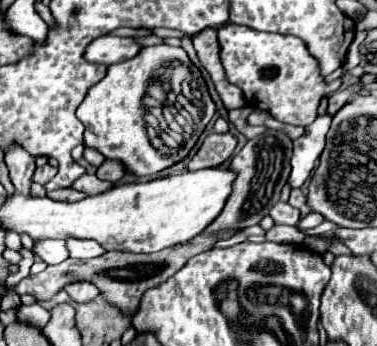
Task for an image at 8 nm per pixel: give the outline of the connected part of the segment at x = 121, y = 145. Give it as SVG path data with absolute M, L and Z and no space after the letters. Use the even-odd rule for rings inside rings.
M168 44L142 48L142 52L138 56L134 56L132 60L108 66L108 74L88 90L84 102L76 110L78 120L86 128L84 146L98 150L106 160L122 162L126 172L130 172L134 176L156 174L156 172L160 172L164 168L170 168L170 166L174 166L174 164L183 160L195 146L199 136L215 113L216 105L208 92L200 71L192 64L188 54L184 52L184 48L174 48L174 46L168 46ZM174 60L189 67L193 73L193 78L199 84L198 89L202 94L203 114L198 124L199 128L191 134L186 141L186 145L182 146L177 154L162 155L158 154L156 148L152 148L152 144L150 144L150 140L146 136L147 124L144 119L142 98L146 95L148 80L152 78L152 72L156 72L156 68L162 68L166 62L173 62Z

